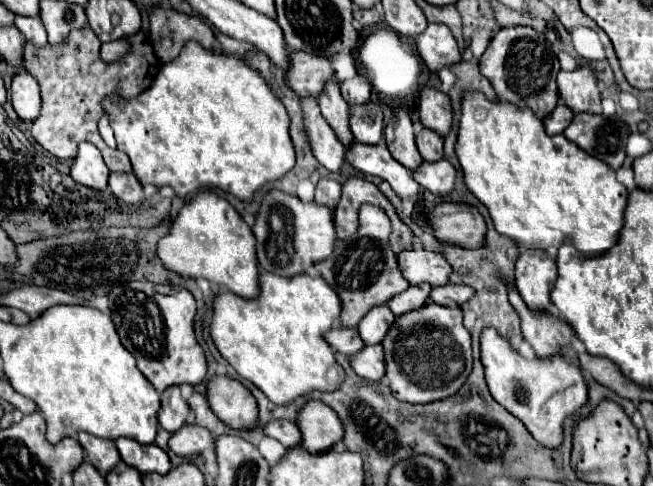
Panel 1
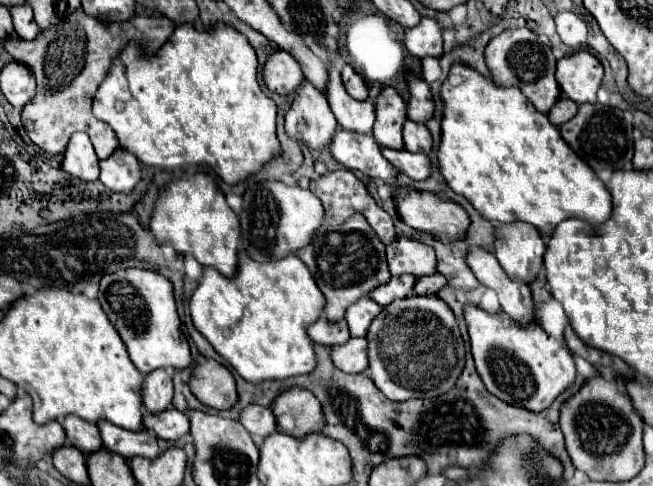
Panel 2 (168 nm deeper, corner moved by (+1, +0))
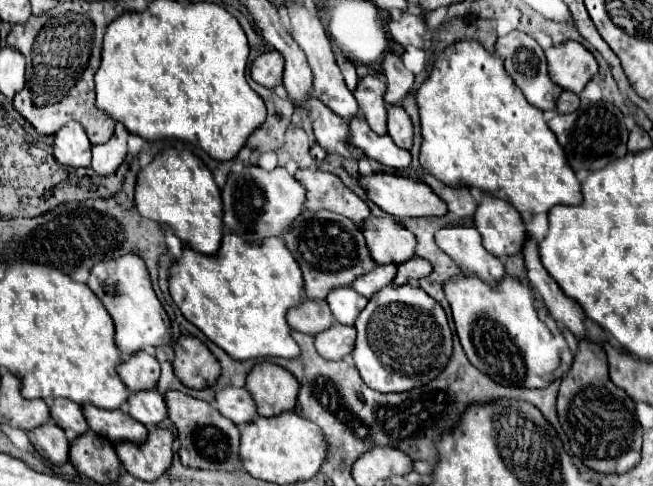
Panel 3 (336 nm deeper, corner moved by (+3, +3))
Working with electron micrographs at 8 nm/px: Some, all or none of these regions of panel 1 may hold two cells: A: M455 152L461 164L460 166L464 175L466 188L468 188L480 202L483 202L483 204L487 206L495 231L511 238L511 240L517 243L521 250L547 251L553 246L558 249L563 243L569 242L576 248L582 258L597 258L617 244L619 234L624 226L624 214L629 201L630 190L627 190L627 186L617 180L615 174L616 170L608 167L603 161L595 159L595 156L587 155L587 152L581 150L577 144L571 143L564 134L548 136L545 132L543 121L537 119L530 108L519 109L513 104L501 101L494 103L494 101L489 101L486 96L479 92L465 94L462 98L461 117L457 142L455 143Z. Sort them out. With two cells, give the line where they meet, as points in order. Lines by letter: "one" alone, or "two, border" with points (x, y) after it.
A: one

